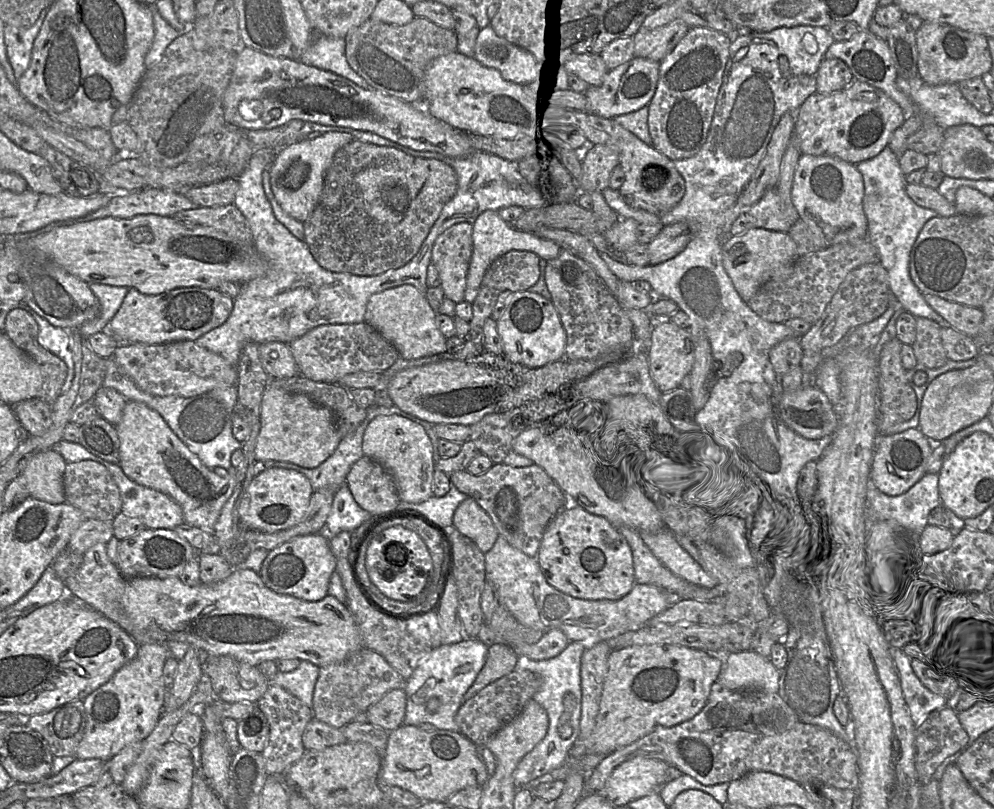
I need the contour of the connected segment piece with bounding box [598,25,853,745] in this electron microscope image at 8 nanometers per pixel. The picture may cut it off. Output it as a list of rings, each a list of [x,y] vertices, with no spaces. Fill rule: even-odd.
[[[808,25],[779,27],[770,32],[737,33],[731,41],[729,60],[725,67],[707,139],[693,157],[674,161],[676,169],[684,179],[685,194],[671,210],[654,213],[659,219],[645,222],[649,225],[661,224],[663,227],[676,222],[685,222],[691,230],[689,243],[678,255],[657,265],[629,264],[623,260],[622,252],[616,249],[609,253],[598,251],[608,268],[621,281],[633,283],[645,280],[650,283],[656,297],[673,300],[691,321],[688,330],[693,336],[694,343],[700,334],[708,338],[714,364],[714,385],[705,406],[698,412],[693,431],[684,438],[718,465],[734,473],[748,490],[758,495],[772,523],[780,530],[779,553],[767,565],[766,573],[764,563],[758,559],[755,563],[756,570],[761,573],[763,594],[772,613],[781,615],[789,626],[787,636],[778,641],[784,644],[788,658],[785,667],[779,671],[777,693],[794,711],[799,721],[824,728],[853,745],[852,720],[844,727],[838,722],[833,711],[834,702],[843,691],[825,629],[820,586],[813,562],[803,542],[798,503],[800,471],[807,462],[817,461],[823,455],[831,443],[831,437],[805,439],[778,418],[776,403],[783,389],[770,363],[769,352],[779,342],[798,335],[784,323],[769,322],[759,317],[742,300],[722,262],[722,243],[731,236],[733,222],[743,208],[746,208],[737,204],[740,193],[765,155],[772,133],[783,114],[796,112],[811,94],[817,92],[813,75],[817,73],[827,49],[834,42],[835,39],[828,28]]]

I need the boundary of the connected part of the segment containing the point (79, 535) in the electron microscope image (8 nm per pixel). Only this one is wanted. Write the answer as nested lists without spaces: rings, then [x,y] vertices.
[[[83,519],[71,536],[67,548],[76,554],[84,554],[93,545],[106,544],[112,537],[112,522]]]

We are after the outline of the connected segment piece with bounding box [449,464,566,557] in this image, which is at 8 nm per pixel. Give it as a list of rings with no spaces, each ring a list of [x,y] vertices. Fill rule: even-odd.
[[[493,464],[484,474],[473,476],[465,471],[457,471],[449,475],[450,482],[461,493],[475,500],[492,520],[499,536],[503,537],[513,548],[527,556],[537,555],[544,532],[557,515],[566,507],[566,495],[559,486],[539,466],[511,467],[506,464]]]

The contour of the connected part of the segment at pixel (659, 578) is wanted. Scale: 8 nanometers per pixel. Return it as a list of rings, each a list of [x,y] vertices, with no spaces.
[[[629,527],[617,529],[631,548],[636,584],[653,585],[675,593],[682,600],[699,602],[709,602],[720,595],[727,594],[722,592],[718,584],[714,588],[703,588],[683,580],[656,558],[637,530]]]

